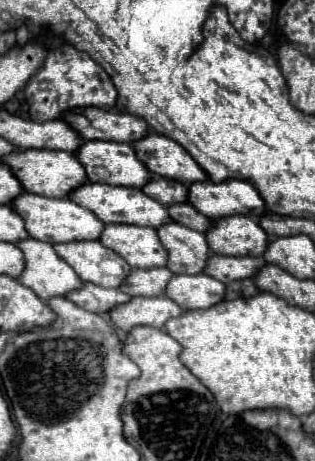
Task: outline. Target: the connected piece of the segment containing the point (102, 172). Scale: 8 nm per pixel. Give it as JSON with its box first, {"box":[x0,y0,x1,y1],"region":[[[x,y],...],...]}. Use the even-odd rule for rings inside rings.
{"box":[77,141,151,187],"region":[[[87,141],[77,151],[91,183],[143,187],[151,179],[151,171],[137,159],[131,143]]]}

